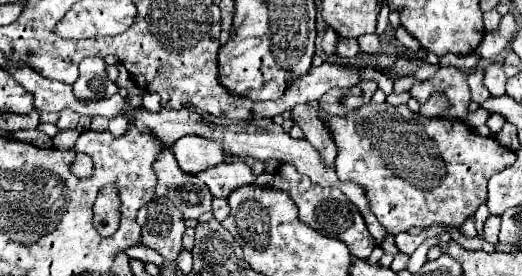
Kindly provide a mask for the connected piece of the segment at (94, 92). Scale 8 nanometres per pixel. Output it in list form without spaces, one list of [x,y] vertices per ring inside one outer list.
[[[86,57],[80,63],[80,77],[72,85],[74,95],[80,99],[110,97],[118,87],[106,75],[106,63],[100,57]]]

